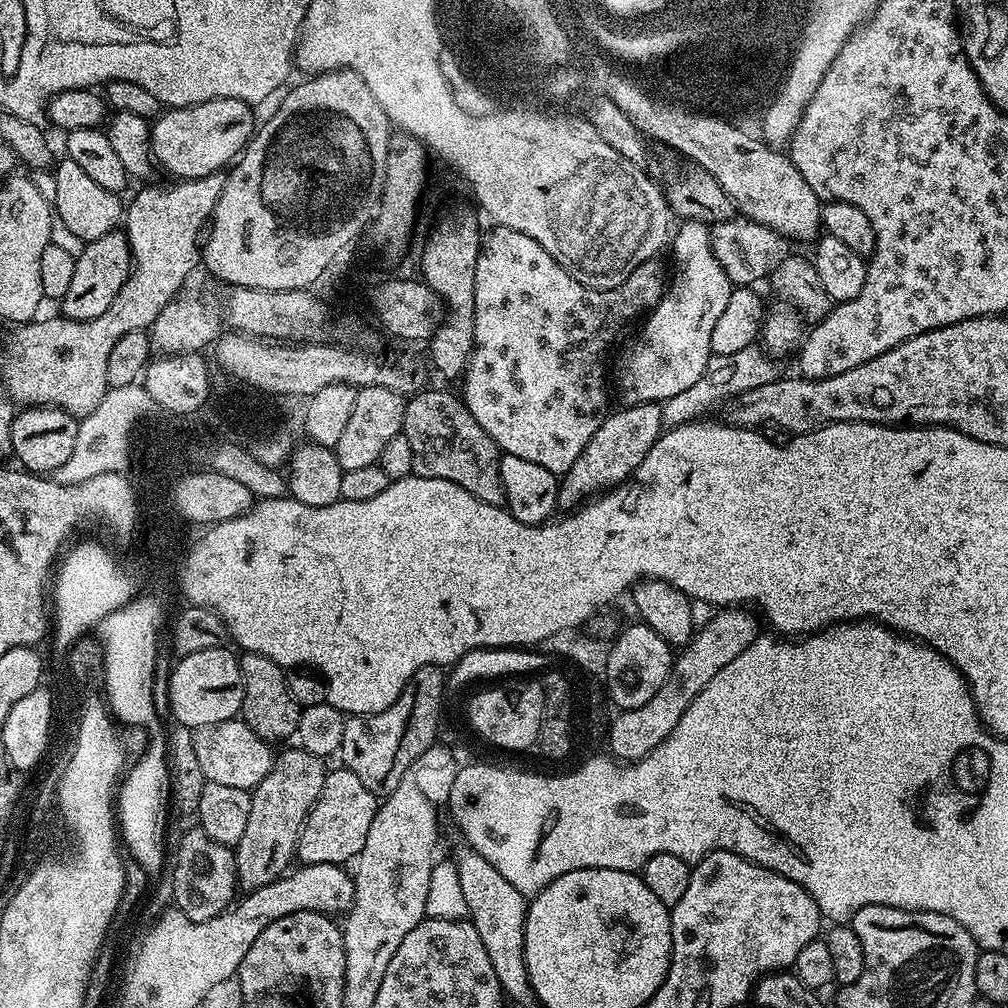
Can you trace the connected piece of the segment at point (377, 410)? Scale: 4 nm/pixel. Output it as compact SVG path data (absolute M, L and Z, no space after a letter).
M381 384L356 388L354 411L350 413L350 418L342 430L342 438L338 438L334 449L336 461L344 471L359 470L361 466L370 466L379 461L386 442L390 442L390 438L401 435L404 427L405 403L405 397L401 393Z

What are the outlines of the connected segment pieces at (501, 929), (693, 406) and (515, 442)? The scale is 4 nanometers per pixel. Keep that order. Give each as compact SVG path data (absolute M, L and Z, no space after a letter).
M463 846L456 852L454 863L460 876L463 897L468 907L467 919L471 920L482 946L486 946L486 955L490 957L490 966L498 974L501 993L516 1004L533 1003L532 983L524 961L524 935L526 934L526 914L528 900L502 874L471 847Z
M760 346L738 350L738 354L713 356L708 361L708 368L702 378L698 378L698 382L694 382L690 390L682 390L682 394L674 394L674 398L663 401L665 425L668 428L677 428L679 424L691 424L697 418L708 414L711 408L718 407L720 403L723 405L744 392L758 390L758 386L774 382L778 378L775 363L777 364L777 361Z
M499 226L493 227L491 230L493 232L489 236L487 234L483 237L478 262L474 270L474 306L470 321L470 329L472 328L470 336L474 341L474 347L470 363L464 369L462 377L462 383L464 383L462 399L464 405L470 410L474 422L478 422L478 426L482 426L482 430L486 430L486 434L490 434L490 438L496 443L496 447L500 449L501 453L514 458L526 458L526 462L534 462L537 466L546 466L546 470L550 470L560 478L570 470L570 466L574 466L574 462L578 462L582 450L586 450L590 438L594 438L594 430L598 430L598 426L602 426L604 417L609 415L608 372L604 369L604 363L608 360L608 351L611 350L616 335L635 316L641 315L640 317L643 317L645 313L655 308L656 303L664 297L666 291L664 268L660 265L659 259L648 260L644 264L638 265L634 274L630 274L630 278L626 278L626 282L622 282L622 286L611 288L608 292L599 292L596 288L587 288L579 284L558 261L550 254L546 254L546 250L542 250L542 246L538 246L538 242L534 242L534 238L530 238L518 230Z

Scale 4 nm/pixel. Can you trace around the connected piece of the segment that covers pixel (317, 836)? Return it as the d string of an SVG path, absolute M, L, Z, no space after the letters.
M336 766L324 777L324 789L316 804L308 811L308 819L300 831L300 840L296 844L296 856L301 865L338 864L347 865L355 861L366 845L370 822L373 821L378 798L366 786L362 786L358 774L349 768Z

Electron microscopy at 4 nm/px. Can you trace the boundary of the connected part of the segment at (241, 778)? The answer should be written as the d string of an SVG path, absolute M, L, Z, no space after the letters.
M237 718L218 722L210 726L202 726L192 733L194 750L197 751L198 766L202 766L202 774L209 784L218 786L238 786L253 789L259 786L262 778L272 772L274 763L273 745L267 740L258 738L254 730Z

